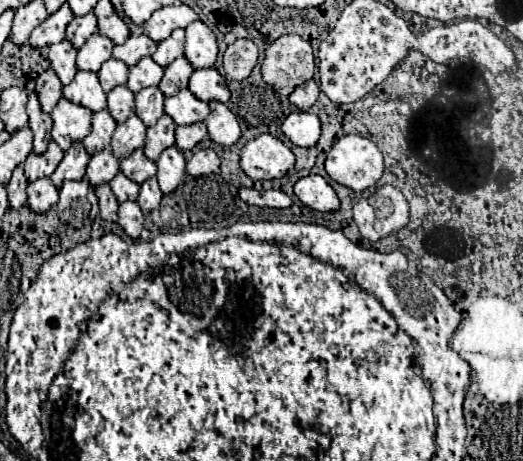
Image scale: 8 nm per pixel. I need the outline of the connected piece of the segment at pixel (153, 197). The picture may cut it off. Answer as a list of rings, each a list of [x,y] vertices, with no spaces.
[[[150,177],[140,185],[140,195],[136,201],[144,213],[150,213],[152,209],[156,209],[160,205],[160,199],[162,199],[162,191],[158,187],[156,177]]]

